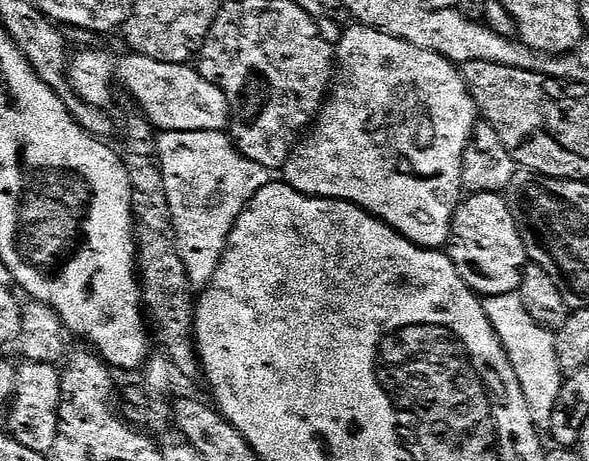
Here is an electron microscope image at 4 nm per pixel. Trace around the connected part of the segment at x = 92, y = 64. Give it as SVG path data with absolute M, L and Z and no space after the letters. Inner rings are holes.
M83 51L72 58L69 63L69 78L71 87L89 105L103 107L103 98L119 82L129 94L135 98L137 106L143 110L143 115L156 127L156 132L164 131L227 131L233 122L233 104L231 98L213 81L209 81L191 63L166 63L153 61L153 57L145 57L134 53L114 55L111 51Z

